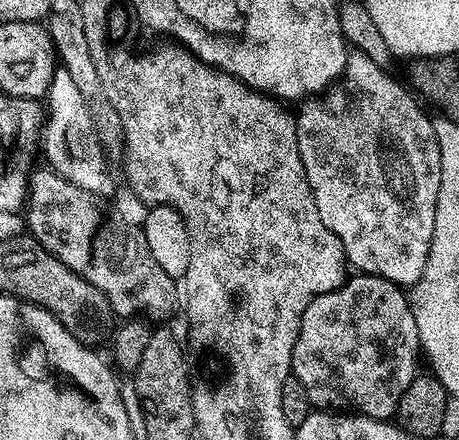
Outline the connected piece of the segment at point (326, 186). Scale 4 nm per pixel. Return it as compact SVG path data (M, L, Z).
M349 54L344 60L342 74L326 93L301 102L304 104L296 115L296 132L298 153L302 157L306 181L318 205L318 217L322 217L322 225L326 225L330 233L340 238L347 262L351 266L353 263L357 272L380 275L408 289L422 277L434 237L442 157L433 120L427 115L429 112L403 82L400 84L388 73L385 68L374 65L370 57Z

